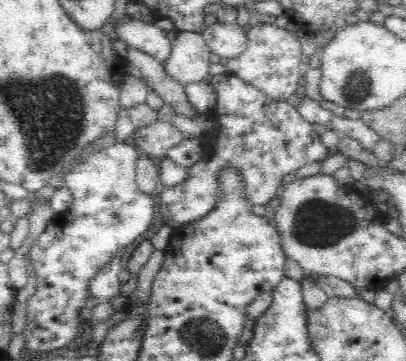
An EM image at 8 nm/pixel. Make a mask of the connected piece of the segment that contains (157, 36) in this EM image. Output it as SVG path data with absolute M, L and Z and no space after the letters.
M127 16L118 25L119 39L134 46L162 65L172 58L173 34L156 27L154 22L145 23Z

